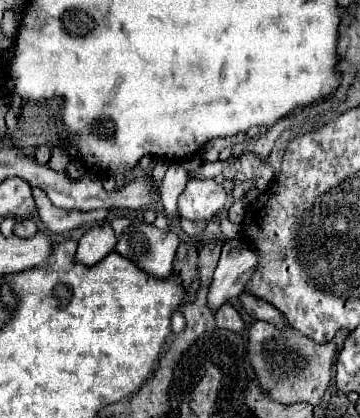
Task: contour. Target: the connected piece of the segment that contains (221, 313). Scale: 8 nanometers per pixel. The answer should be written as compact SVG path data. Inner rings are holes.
M223 304L217 310L215 322L219 324L219 328L225 328L225 330L233 330L233 332L241 332L243 330L243 320L241 320L239 312L231 304Z

